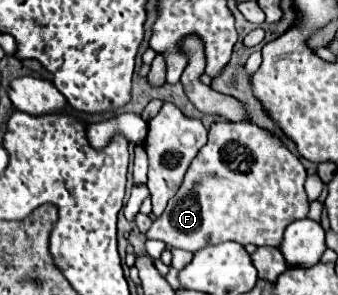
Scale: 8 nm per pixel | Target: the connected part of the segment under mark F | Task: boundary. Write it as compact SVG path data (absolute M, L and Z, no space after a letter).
M251 121L213 123L209 129L209 141L199 149L197 157L185 173L179 191L175 193L175 197L169 199L169 205L163 215L153 221L151 229L145 235L147 239L159 239L169 247L179 247L191 253L207 245L219 245L223 241L237 241L241 245L253 243L259 247L279 247L287 225L295 219L307 217L309 213L309 199L303 187L305 177L307 173L301 159L291 153L275 133Z

